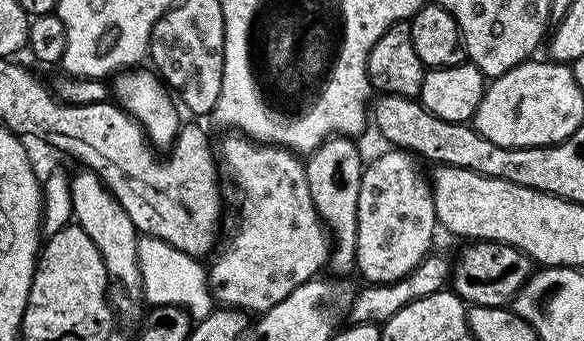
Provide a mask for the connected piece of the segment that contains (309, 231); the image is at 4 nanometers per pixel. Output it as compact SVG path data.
M238 132L227 135L222 142L222 150L220 146L220 166L225 177L227 174L238 185L238 190L242 193L242 207L238 210L238 227L235 228L230 243L213 255L214 263L209 263L210 293L215 303L223 307L261 316L280 304L284 296L296 292L296 288L311 281L317 275L314 273L321 266L327 265L332 239L325 222L316 212L312 192L308 192L306 167L299 155L283 150L281 146L259 144Z

